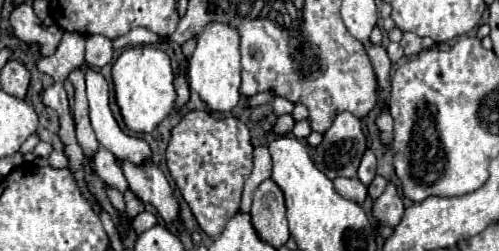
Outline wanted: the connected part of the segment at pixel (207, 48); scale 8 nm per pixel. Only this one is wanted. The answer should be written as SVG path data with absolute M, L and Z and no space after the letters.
M208 24L202 36L198 38L196 50L190 56L188 62L188 84L194 92L200 94L200 98L206 102L206 106L214 112L228 112L232 110L240 100L240 52L238 52L238 32L228 24Z

